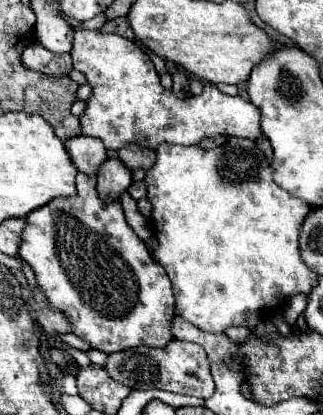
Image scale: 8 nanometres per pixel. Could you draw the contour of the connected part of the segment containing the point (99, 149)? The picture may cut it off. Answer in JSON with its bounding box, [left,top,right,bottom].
[66,137,108,175]

